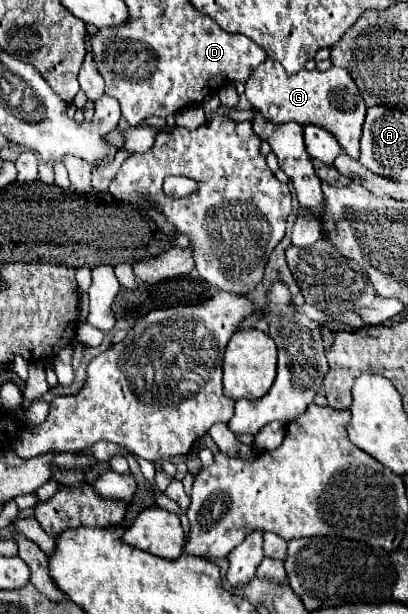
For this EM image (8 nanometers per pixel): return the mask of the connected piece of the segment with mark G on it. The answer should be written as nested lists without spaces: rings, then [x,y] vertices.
[[[267,58],[251,72],[245,96],[253,104],[253,108],[259,110],[267,120],[277,124],[297,122],[301,126],[305,124],[321,126],[341,142],[345,154],[349,154],[355,160],[359,158],[359,138],[367,106],[361,98],[357,84],[349,76],[349,72],[345,72],[345,68],[331,66],[325,72],[303,68],[297,74],[289,76],[281,68],[281,64],[275,66],[275,62]]]

